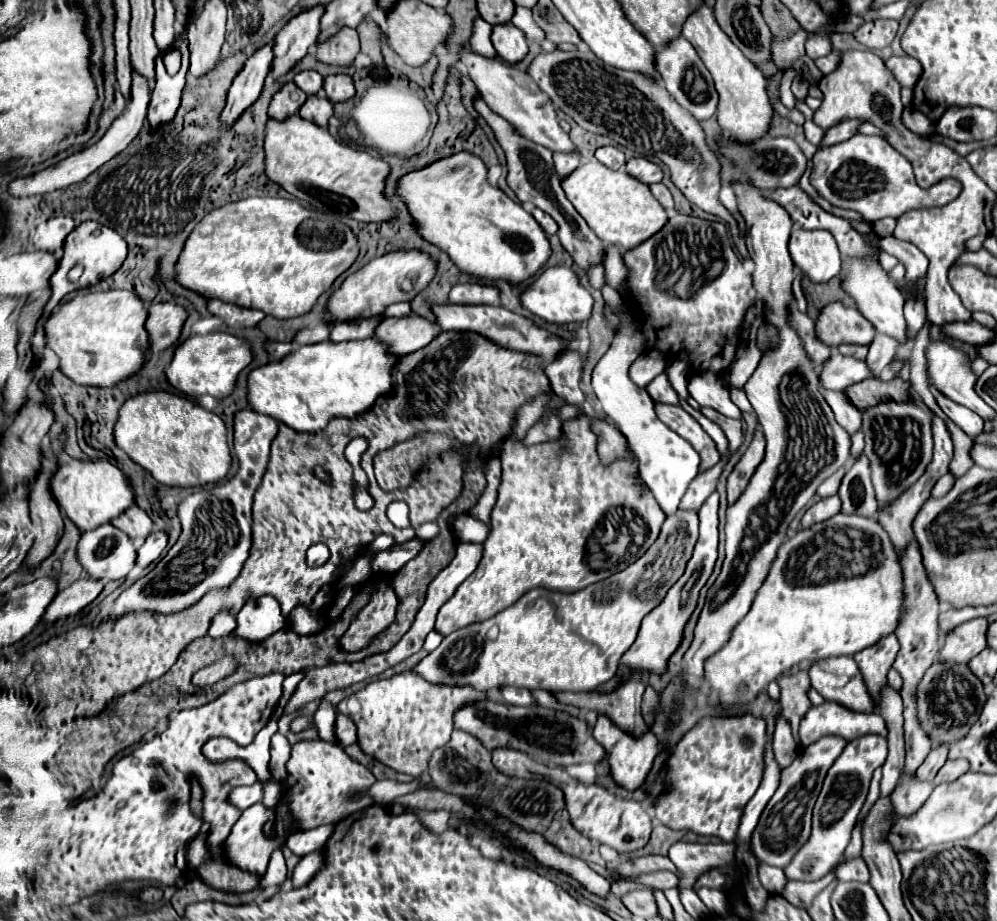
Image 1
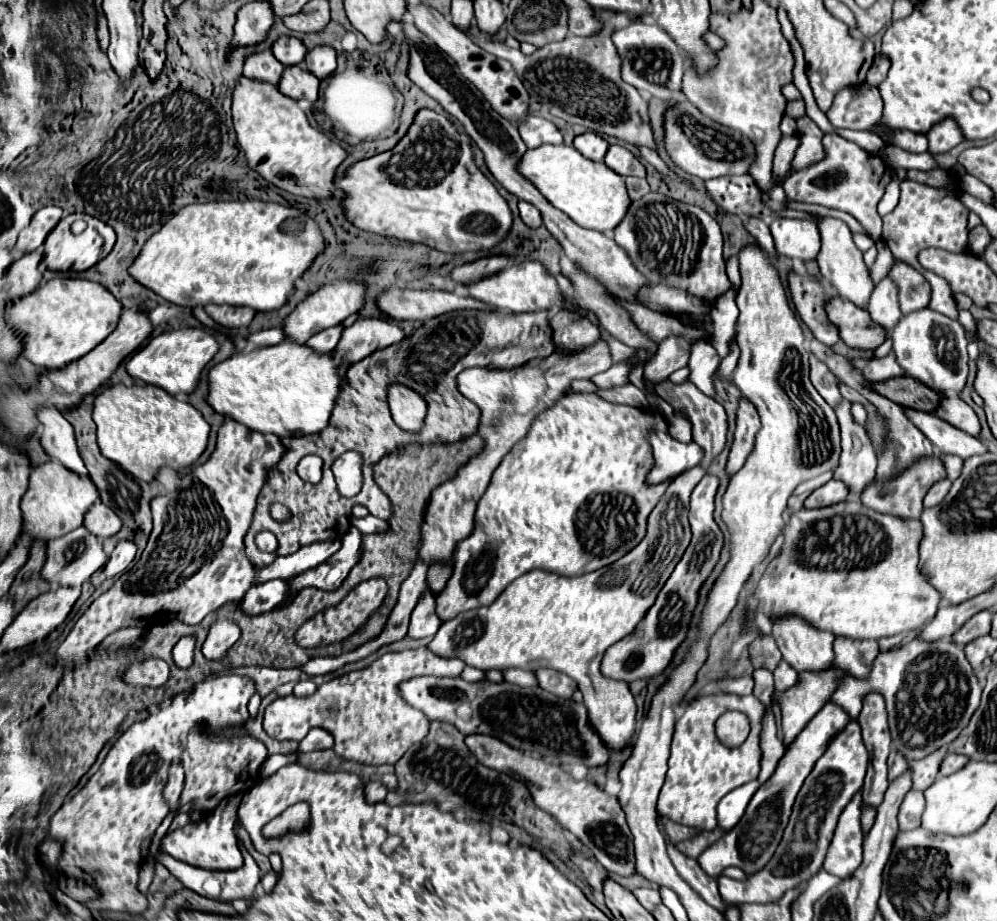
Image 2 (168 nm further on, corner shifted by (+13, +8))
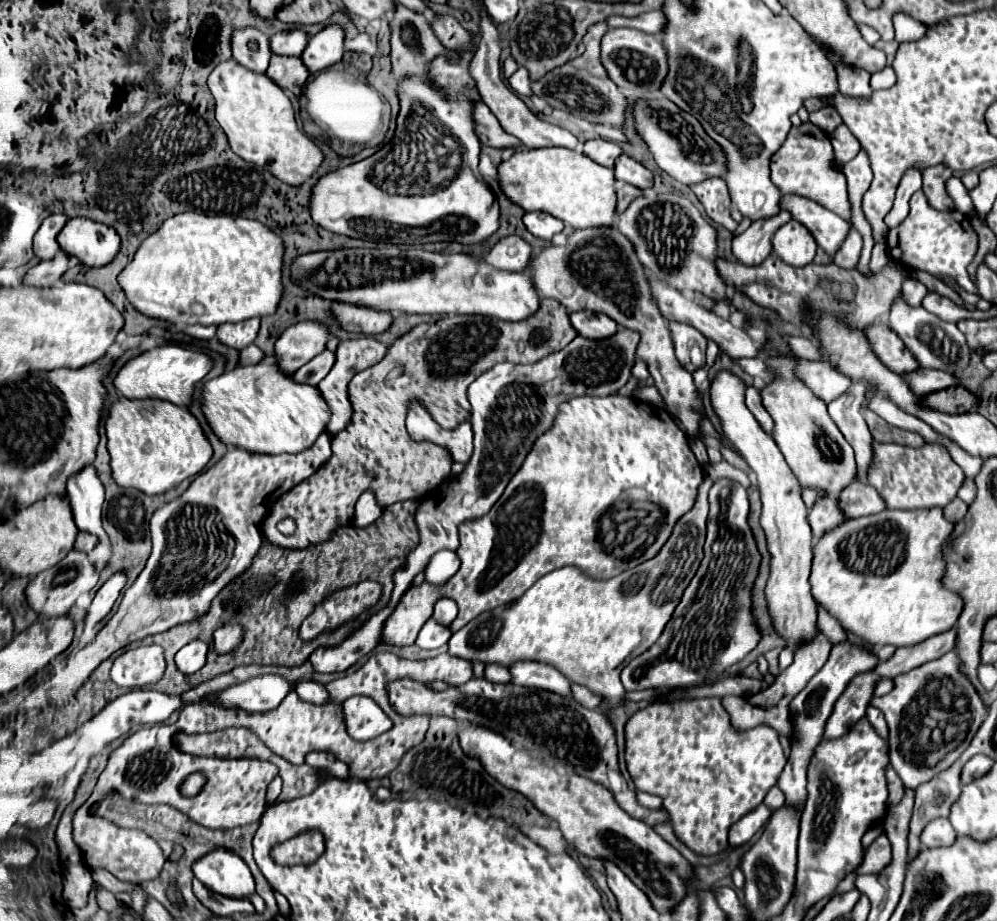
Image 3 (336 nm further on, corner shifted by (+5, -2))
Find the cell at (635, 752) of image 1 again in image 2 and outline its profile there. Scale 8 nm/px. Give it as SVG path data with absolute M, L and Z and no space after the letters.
M695 466L681 476L677 476L665 490L665 494L659 498L657 506L647 518L647 534L631 552L627 552L617 562L599 568L591 574L583 574L577 578L565 578L557 574L549 574L543 570L531 570L529 574L523 574L515 582L511 582L501 596L491 606L481 606L469 612L461 612L453 620L447 620L441 624L435 638L427 644L431 652L445 658L459 658L467 666L479 668L479 670L509 670L509 668L529 668L537 670L541 666L553 668L557 672L563 672L571 676L583 695L583 703L587 708L589 722L595 728L595 732L601 736L603 744L609 750L623 750L629 746L629 740L637 732L637 706L633 700L633 694L629 692L627 682L617 682L603 678L599 664L605 654L605 650L627 636L635 624L643 618L643 614L651 608L651 604L657 598L657 592L663 588L665 580L671 576L675 564L681 560L689 540L691 530L687 522L689 512L689 496L695 484L705 476L705 468Z

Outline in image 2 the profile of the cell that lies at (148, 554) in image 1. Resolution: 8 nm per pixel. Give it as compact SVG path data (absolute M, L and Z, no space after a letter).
M121 540L111 554L111 560L107 562L107 568L105 568L107 578L121 574L133 562L135 554L137 554L137 544L133 540Z

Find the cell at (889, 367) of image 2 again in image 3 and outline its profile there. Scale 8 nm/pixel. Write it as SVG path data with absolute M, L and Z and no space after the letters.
M919 368L915 370L915 374L907 374L905 376L907 382L911 382L911 390L915 390L915 394L929 396L933 392L951 388L951 386L959 386L959 378L945 372L945 370L927 370L927 368Z

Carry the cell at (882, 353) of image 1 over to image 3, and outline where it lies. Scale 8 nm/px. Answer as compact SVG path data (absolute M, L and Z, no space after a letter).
M909 276L909 278L903 280L903 296L907 298L907 302L919 306L923 302L923 298L927 296L927 292L929 292L927 286L921 284L919 280L915 280L913 276Z

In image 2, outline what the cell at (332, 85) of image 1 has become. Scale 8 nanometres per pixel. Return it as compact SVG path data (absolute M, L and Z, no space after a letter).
M317 46L307 54L305 66L309 68L309 72L313 76L317 76L319 80L329 78L335 70L337 70L337 58L335 58L335 50L329 46Z

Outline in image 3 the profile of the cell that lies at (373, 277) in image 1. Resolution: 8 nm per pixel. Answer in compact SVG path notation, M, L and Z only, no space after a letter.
M299 322L289 326L279 340L275 342L277 366L283 374L295 374L303 364L325 350L329 334L327 328L319 322Z

